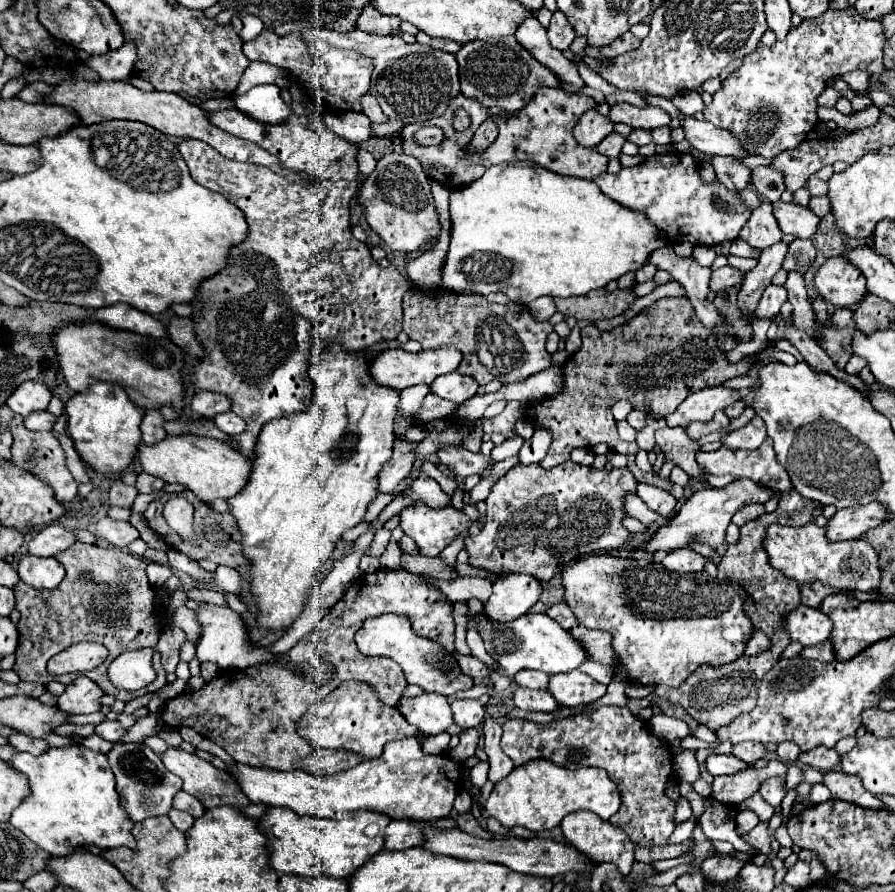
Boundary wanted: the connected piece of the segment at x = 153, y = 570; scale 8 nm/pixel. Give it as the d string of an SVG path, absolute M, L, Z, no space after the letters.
M149 562L149 566L147 566L147 576L149 576L151 586L159 588L159 586L171 576L171 568L169 568L169 566L163 566L163 564Z

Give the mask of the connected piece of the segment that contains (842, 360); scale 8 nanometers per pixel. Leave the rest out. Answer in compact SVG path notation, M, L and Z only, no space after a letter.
M839 308L831 316L831 326L823 326L819 330L819 346L833 358L833 362L839 368L845 368L849 358L853 356L853 332L855 332L855 320L853 310Z

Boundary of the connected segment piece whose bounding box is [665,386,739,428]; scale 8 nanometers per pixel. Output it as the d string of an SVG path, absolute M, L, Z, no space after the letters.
M709 386L695 394L689 394L687 400L683 400L673 414L669 414L665 420L673 426L689 426L691 422L709 422L717 410L725 410L733 402L739 400L737 390L725 388L725 386Z

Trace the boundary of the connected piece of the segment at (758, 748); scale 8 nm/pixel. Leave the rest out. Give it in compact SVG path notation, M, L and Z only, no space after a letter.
M741 742L739 746L733 746L733 754L739 760L747 762L749 766L753 766L757 760L761 760L765 756L765 752L767 752L767 748L759 742Z

